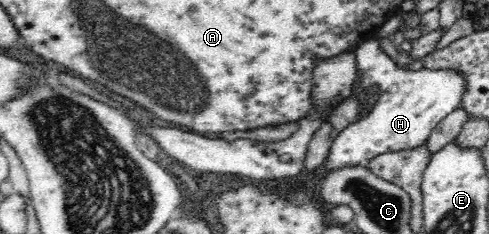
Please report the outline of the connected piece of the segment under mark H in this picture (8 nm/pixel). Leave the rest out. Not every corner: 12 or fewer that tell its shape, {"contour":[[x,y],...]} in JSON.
{"contour":[[378,41],[354,50],[381,93],[331,142],[324,170],[426,145],[464,77],[404,71]]}

